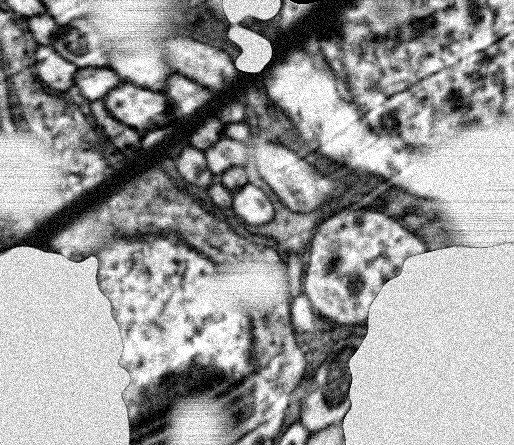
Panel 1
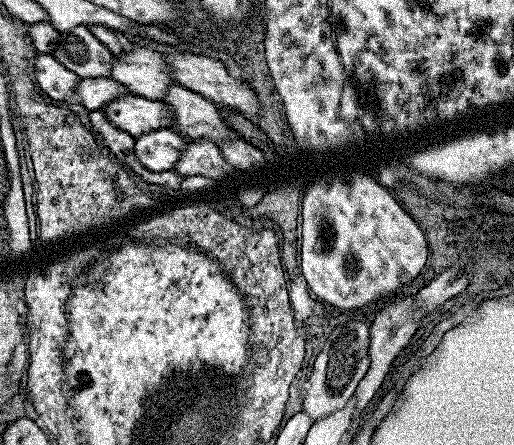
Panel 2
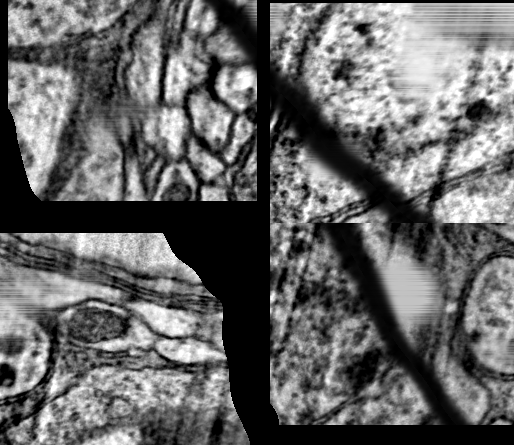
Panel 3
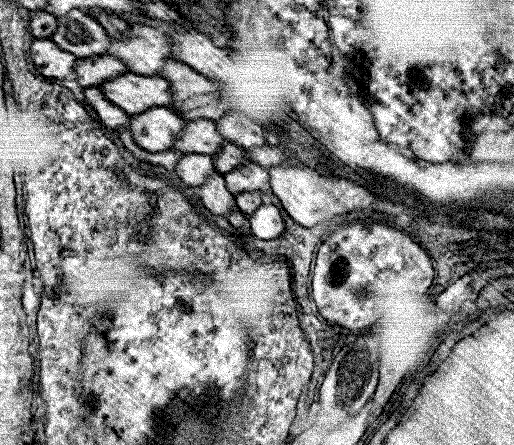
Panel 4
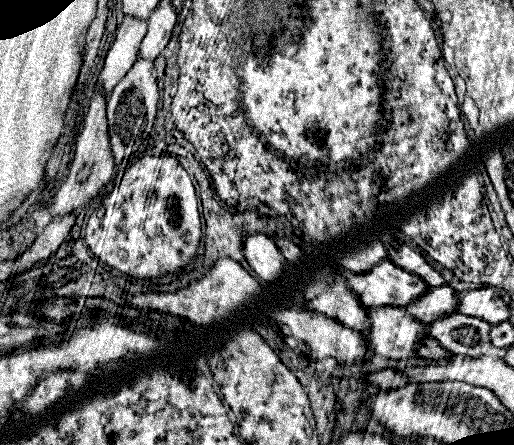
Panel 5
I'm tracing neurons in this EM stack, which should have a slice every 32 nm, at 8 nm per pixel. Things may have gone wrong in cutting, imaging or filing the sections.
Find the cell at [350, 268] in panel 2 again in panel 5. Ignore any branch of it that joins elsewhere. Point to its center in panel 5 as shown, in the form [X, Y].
[150, 217]

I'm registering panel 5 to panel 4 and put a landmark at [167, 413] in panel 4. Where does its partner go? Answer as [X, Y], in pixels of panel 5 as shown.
[300, 27]

